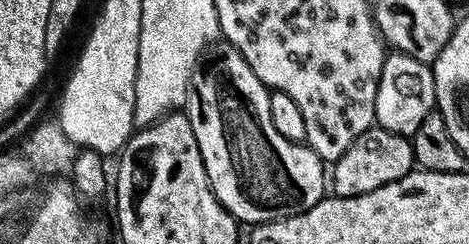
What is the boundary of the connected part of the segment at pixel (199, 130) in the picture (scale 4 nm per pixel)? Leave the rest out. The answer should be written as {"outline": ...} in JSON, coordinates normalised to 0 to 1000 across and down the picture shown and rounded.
{"outline":[[[454,176],[435,205],[409,279],[409,320],[401,328],[401,406],[397,459],[405,488],[405,520],[414,537],[414,570],[422,570],[422,619],[431,619],[431,668],[439,684],[439,717],[465,832],[490,885],[501,889],[505,910],[537,906],[535,914],[561,914],[565,906],[595,906],[601,889],[625,889],[648,873],[661,848],[670,848],[695,803],[695,676],[682,643],[655,590],[638,578],[610,570],[610,553],[593,553],[593,520],[584,520],[584,488],[576,488],[576,369],[559,344],[550,307],[525,258],[520,230],[497,184],[484,176]]]}

